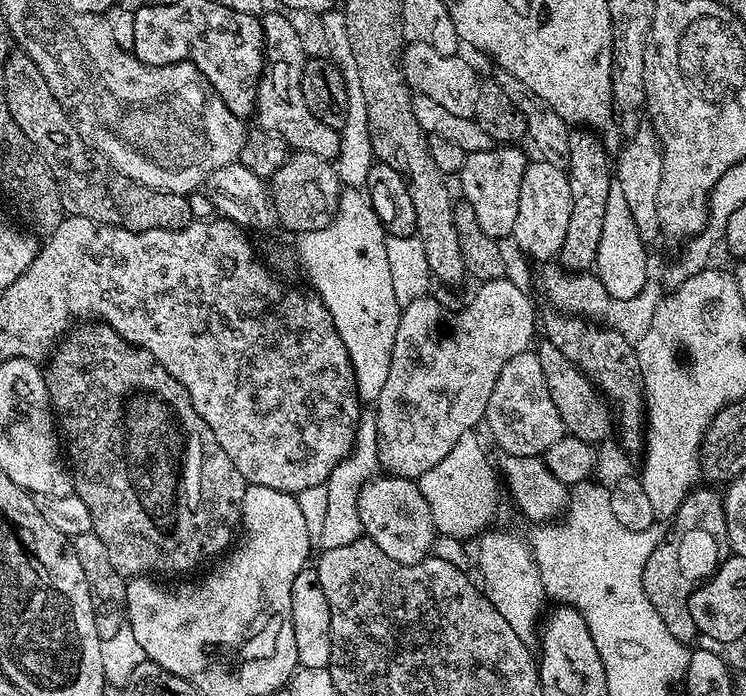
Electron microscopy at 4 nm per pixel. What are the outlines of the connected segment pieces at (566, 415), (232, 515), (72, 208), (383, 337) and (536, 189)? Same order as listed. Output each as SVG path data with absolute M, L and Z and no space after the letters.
M541 339L538 344L538 355L542 362L542 374L546 374L546 386L550 390L550 398L554 398L554 406L558 406L558 414L564 423L564 431L574 438L582 438L582 442L593 446L599 445L599 440L604 440L614 432L614 416L610 411L609 405L603 396L597 392L592 381L588 379L588 375L580 369L574 367L570 362L570 358L566 358L566 354L562 354L562 350L558 350L558 346L554 346L551 342Z
M84 322L79 327L71 334L65 335L59 347L51 353L47 361L48 368L46 364L46 379L48 393L52 399L52 410L58 421L59 431L62 433L63 443L66 445L67 459L70 461L74 495L85 502L90 510L90 516L93 518L92 531L98 534L98 538L102 538L102 546L106 546L108 564L114 566L119 576L135 578L156 574L152 572L188 572L211 556L219 557L233 543L232 535L235 532L237 535L241 527L240 511L244 505L246 487L244 475L238 470L238 466L234 466L234 462L230 462L230 454L222 450L214 430L210 430L202 414L194 410L194 402L182 386L182 382L174 379L157 362L154 354L150 354L145 348L136 348L130 342L126 342L126 338L122 338L106 323Z
M19 50L9 51L8 61L3 71L6 74L6 106L10 110L10 114L14 114L14 122L18 122L22 134L26 134L26 138L30 138L30 142L38 150L38 154L44 159L49 170L52 171L52 176L58 182L62 206L67 215L90 218L99 224L118 226L131 232L145 232L146 230L177 232L194 223L188 196L170 194L134 182L85 142L76 125L72 123L72 117L69 116L68 111L58 102L58 98L54 98L54 90L50 90L46 78L42 78L42 70L38 70L34 58L30 58Z
M345 187L340 193L336 214L331 222L322 230L305 232L299 237L300 260L316 287L313 288L315 295L320 297L326 310L330 310L330 318L346 346L346 354L350 354L356 389L364 402L376 401L378 394L382 394L382 386L386 386L402 311L398 298L394 298L394 278L390 278L390 261L386 259L385 235L367 195L361 189L359 192L356 188Z
M536 158L522 174L522 191L518 194L518 218L514 221L511 239L528 256L539 262L552 262L559 257L566 230L570 227L570 182L567 171Z

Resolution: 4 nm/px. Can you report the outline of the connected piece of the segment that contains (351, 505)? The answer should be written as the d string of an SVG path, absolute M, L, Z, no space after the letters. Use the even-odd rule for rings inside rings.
M366 414L361 417L356 428L355 444L350 455L338 464L331 472L325 486L328 490L328 509L324 530L319 540L323 549L348 546L363 537L361 512L357 498L361 489L373 479L374 473L380 468L380 455L377 453L377 422L375 415ZM376 471L376 472L374 472Z

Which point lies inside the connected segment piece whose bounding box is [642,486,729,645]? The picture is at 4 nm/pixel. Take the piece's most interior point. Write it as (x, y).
(695, 545)

